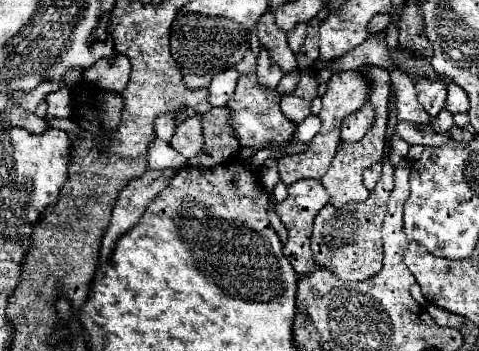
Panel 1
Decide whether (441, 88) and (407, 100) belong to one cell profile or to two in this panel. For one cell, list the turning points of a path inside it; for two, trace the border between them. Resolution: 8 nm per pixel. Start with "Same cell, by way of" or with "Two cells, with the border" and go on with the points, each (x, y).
Two cells, with the border (414, 79), (414, 86), (416, 89), (417, 99), (419, 100), (419, 103), (425, 108), (425, 111), (427, 111), (427, 113), (430, 115), (431, 119)

